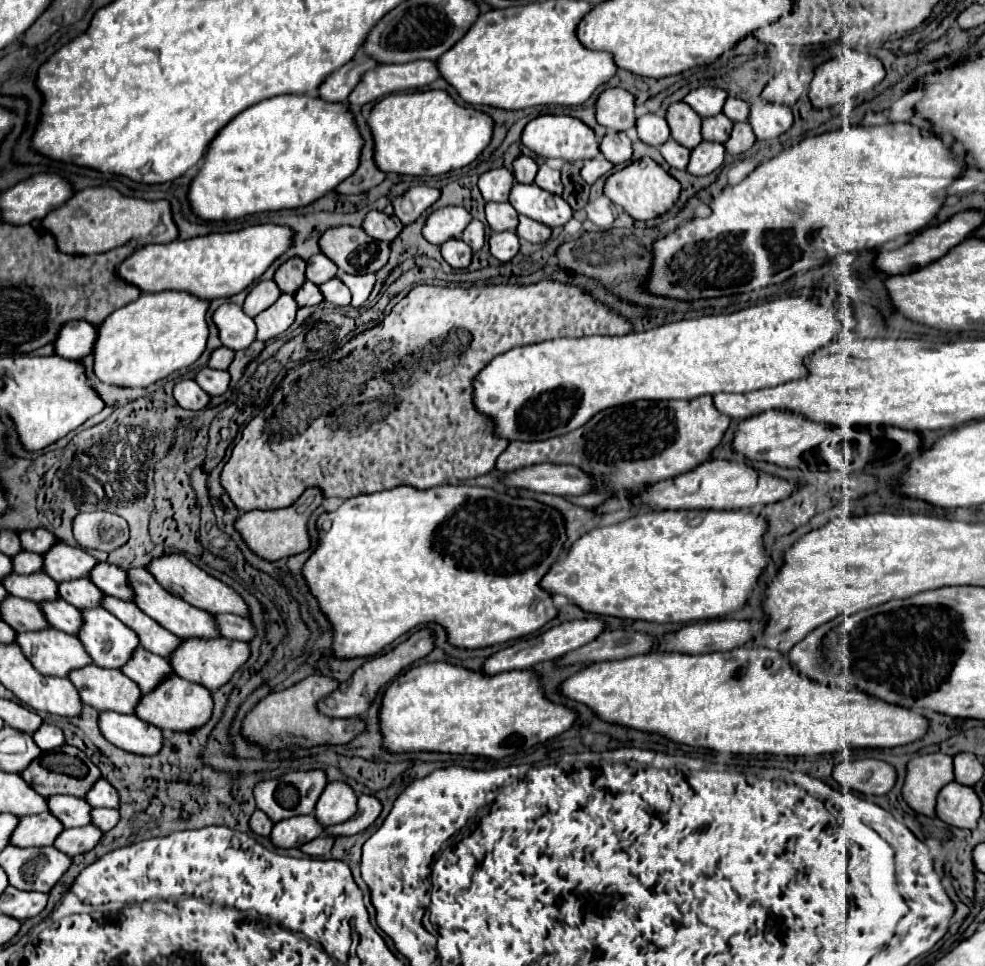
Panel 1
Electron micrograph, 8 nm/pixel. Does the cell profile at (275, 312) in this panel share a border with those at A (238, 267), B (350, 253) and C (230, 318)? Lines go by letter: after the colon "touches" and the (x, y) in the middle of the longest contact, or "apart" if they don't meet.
A: apart
B: apart
C: touches (256, 328)

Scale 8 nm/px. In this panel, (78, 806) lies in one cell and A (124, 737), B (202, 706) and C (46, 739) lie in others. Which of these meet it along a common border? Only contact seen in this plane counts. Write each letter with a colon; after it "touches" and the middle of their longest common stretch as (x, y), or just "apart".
A: apart
B: apart
C: apart

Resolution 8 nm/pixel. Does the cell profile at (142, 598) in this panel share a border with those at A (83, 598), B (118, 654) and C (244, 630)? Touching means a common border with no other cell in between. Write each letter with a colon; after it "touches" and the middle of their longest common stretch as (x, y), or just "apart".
A: apart
B: apart
C: touches (219, 625)

